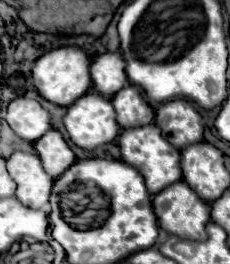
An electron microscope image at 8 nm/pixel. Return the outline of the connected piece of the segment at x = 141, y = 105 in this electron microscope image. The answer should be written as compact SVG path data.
M129 85L127 89L123 89L123 93L117 93L111 103L115 105L117 111L117 121L121 125L121 129L129 129L129 127L143 127L153 123L153 109L147 105L147 101L143 101L143 95L139 93L139 89L135 89L135 85Z

